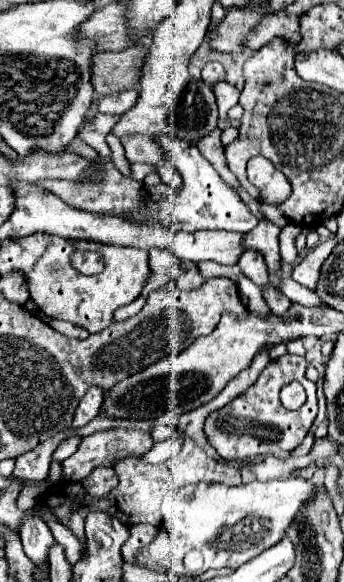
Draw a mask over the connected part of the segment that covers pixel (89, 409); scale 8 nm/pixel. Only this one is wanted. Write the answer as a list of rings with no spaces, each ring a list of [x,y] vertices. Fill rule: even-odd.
[[[92,386],[80,400],[76,412],[74,412],[74,422],[72,422],[72,428],[78,428],[78,426],[84,426],[88,424],[92,418],[98,416],[98,408],[102,404],[102,388],[100,386]]]

